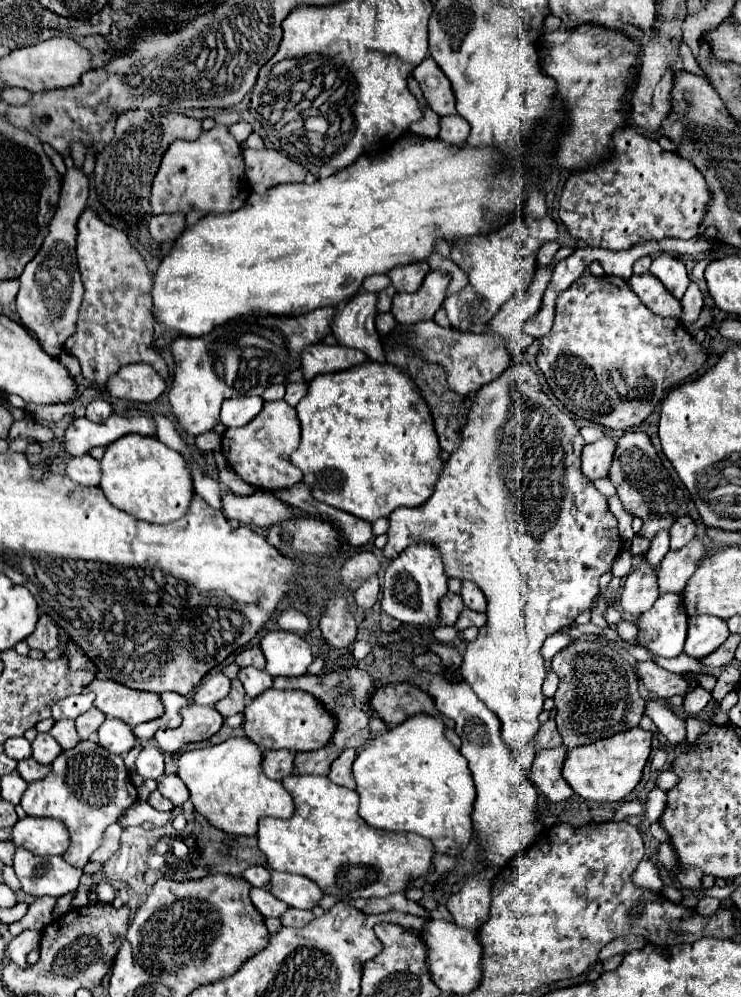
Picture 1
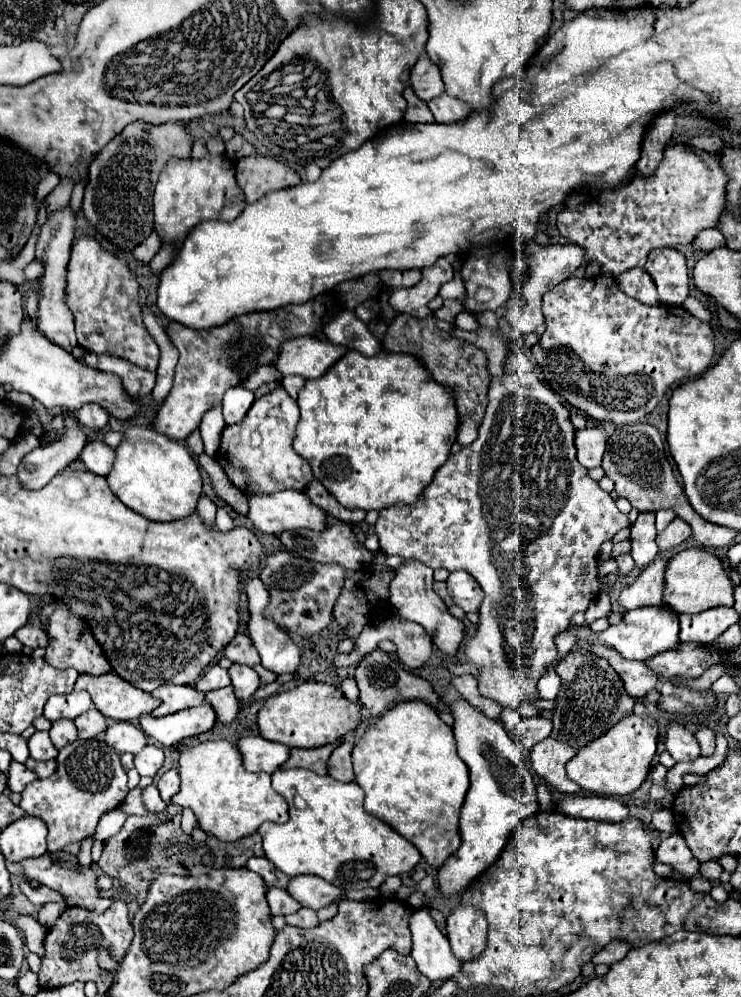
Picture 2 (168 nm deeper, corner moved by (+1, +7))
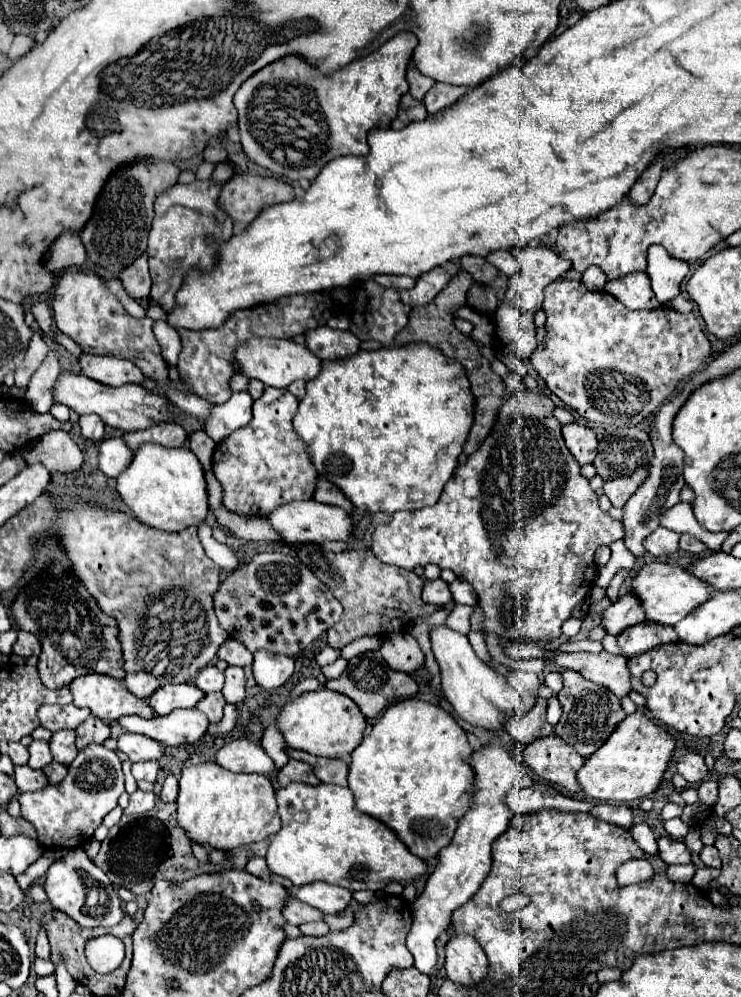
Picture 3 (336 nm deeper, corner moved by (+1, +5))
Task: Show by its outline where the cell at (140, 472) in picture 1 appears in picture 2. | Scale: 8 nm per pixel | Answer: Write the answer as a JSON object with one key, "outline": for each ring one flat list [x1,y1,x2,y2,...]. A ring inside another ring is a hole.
{"outline":[[133,426,123,432,123,440,115,448,115,462,107,482,127,508,155,522,171,522,189,516,197,506,203,486,199,468,189,450,177,440,145,426]]}

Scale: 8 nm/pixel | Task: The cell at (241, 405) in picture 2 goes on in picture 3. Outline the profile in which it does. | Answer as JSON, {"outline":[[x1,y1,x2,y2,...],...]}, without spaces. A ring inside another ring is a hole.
{"outline":[[233,392,227,402,211,408,211,418,207,418,205,432,219,444,233,430,251,422,251,404,253,398,247,392]]}

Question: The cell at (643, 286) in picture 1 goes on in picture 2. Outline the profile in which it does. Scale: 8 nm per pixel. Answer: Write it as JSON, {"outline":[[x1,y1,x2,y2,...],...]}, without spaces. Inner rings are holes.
{"outline":[[631,268,627,272,623,272,619,278,619,288,623,288,623,292,643,304,659,304,659,296,655,292,655,282,651,280,651,276,647,276,647,272,643,268]]}

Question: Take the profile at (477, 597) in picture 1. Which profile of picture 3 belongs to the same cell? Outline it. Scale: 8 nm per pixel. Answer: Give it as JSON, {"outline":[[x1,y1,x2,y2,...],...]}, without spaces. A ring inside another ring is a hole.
{"outline":[[453,580,449,584,449,590,453,594,453,600,455,604,469,604,469,606,475,606,477,604,477,594,473,590,473,586,467,582,467,580]]}

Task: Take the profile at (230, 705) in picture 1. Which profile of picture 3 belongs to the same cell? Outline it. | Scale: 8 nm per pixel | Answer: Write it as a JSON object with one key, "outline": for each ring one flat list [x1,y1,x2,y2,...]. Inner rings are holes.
{"outline":[[209,692,205,694,205,698,199,702,199,710,207,714,209,722,219,722,223,718,223,706,225,706,225,698,221,692]]}

